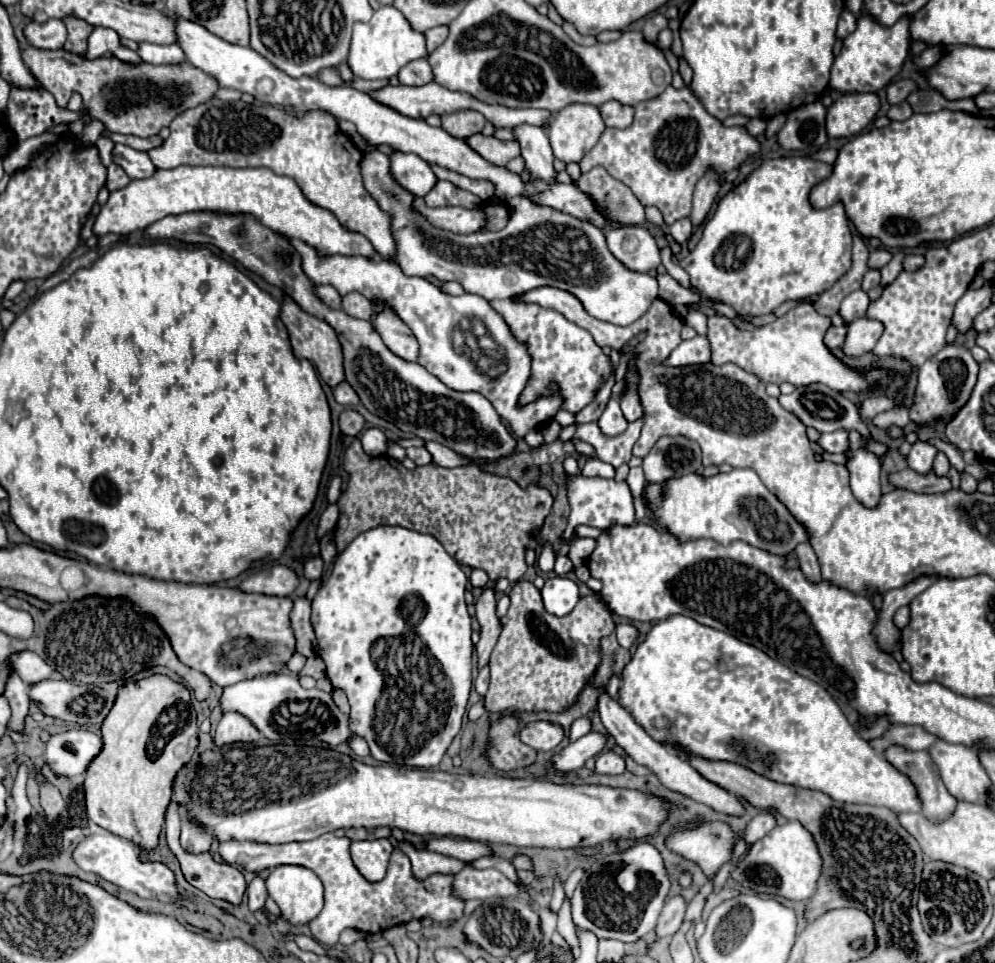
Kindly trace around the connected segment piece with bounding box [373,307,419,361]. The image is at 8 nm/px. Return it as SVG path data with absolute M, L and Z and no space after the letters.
M385 307L383 311L373 315L373 325L377 333L381 335L383 343L401 359L405 361L417 361L419 357L419 343L413 335L413 331L397 317L397 313L391 307Z

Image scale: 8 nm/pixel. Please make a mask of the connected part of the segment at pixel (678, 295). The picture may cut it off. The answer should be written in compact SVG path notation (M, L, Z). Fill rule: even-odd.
M655 275L655 279L659 281L659 297L669 303L669 305L677 305L677 303L685 303L689 305L691 301L699 301L699 297L691 291L681 287L671 275Z

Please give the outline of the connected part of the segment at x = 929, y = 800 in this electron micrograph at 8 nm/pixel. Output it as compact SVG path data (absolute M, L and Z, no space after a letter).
M889 745L883 757L915 785L921 799L921 811L927 819L939 821L953 813L957 799L951 797L939 777L939 767L931 759L929 751L909 751L903 745Z

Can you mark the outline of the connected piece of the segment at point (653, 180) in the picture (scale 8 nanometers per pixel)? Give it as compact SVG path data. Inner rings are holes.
M669 85L659 97L643 101L635 107L635 119L627 129L605 129L595 149L591 149L591 153L587 153L579 165L583 173L603 165L615 179L625 183L643 205L655 205L663 213L665 223L673 225L677 219L691 213L695 183L703 177L707 167L717 167L717 171L725 175L727 171L737 169L741 163L757 155L757 151L759 141L751 137L745 127L725 127L719 119L711 117L703 109L699 99L687 87L675 89Z

